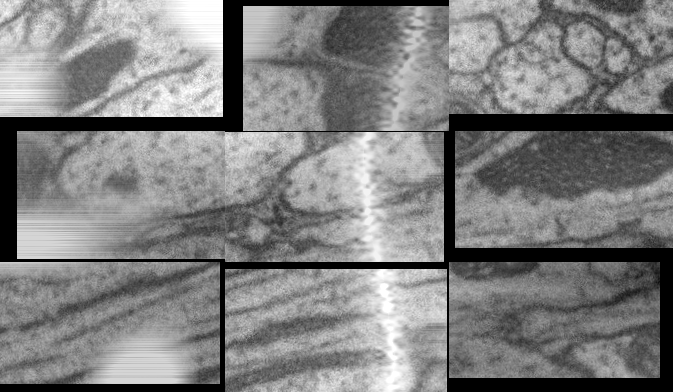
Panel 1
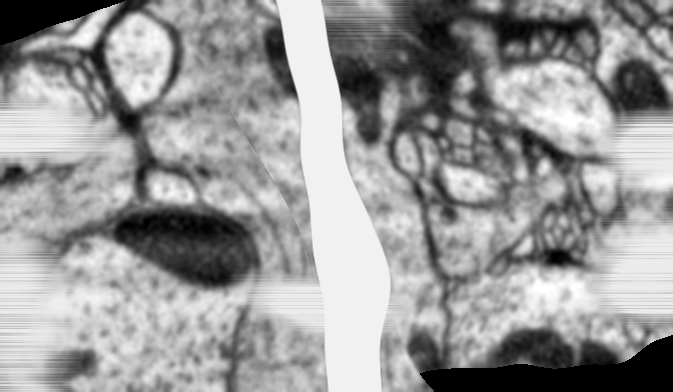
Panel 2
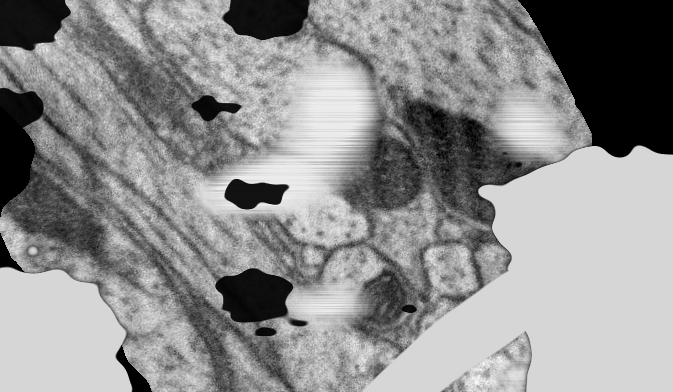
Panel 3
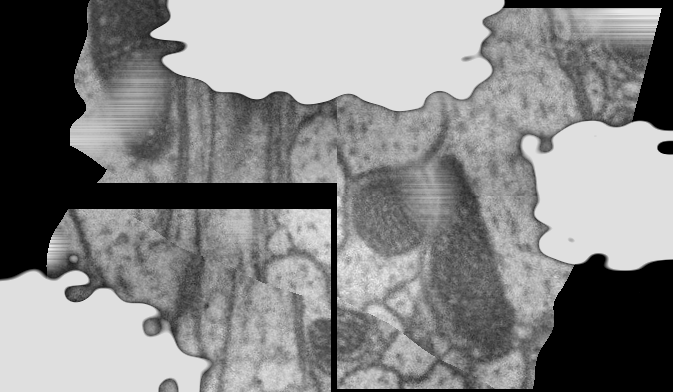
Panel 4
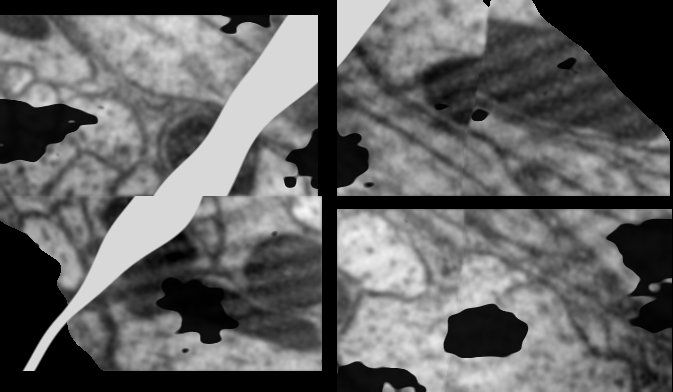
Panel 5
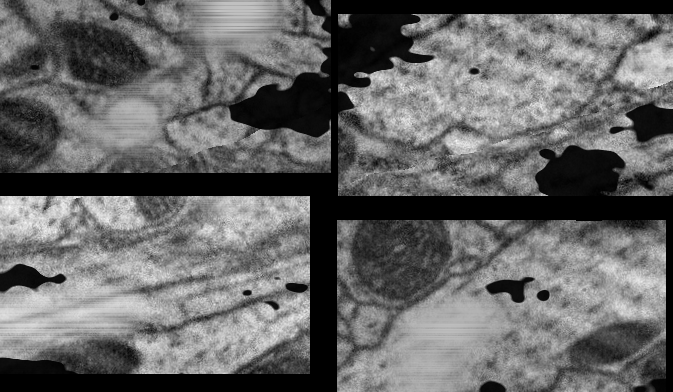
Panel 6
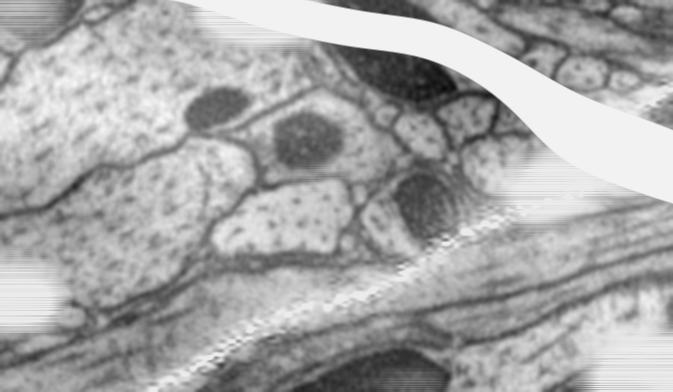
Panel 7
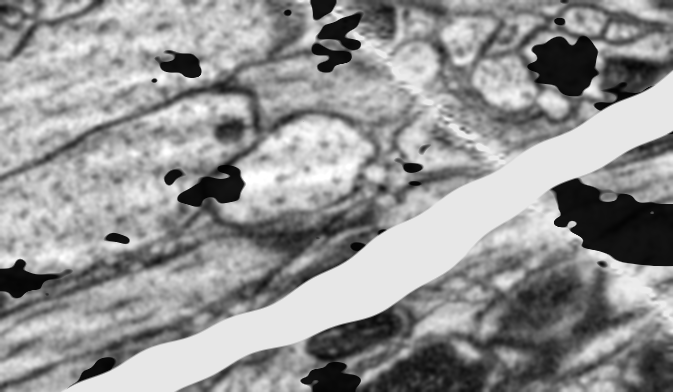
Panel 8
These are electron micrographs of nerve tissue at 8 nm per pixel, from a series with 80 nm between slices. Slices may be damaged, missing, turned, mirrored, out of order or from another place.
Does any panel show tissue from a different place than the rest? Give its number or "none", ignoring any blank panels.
2

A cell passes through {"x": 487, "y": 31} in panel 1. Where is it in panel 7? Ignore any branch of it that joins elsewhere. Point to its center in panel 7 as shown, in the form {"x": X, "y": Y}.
{"x": 419, "y": 133}

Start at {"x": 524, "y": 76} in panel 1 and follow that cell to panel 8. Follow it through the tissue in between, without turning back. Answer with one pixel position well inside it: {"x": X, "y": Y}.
{"x": 504, "y": 82}

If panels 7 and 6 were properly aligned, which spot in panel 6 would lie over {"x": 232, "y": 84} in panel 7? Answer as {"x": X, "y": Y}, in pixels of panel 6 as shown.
{"x": 604, "y": 325}

